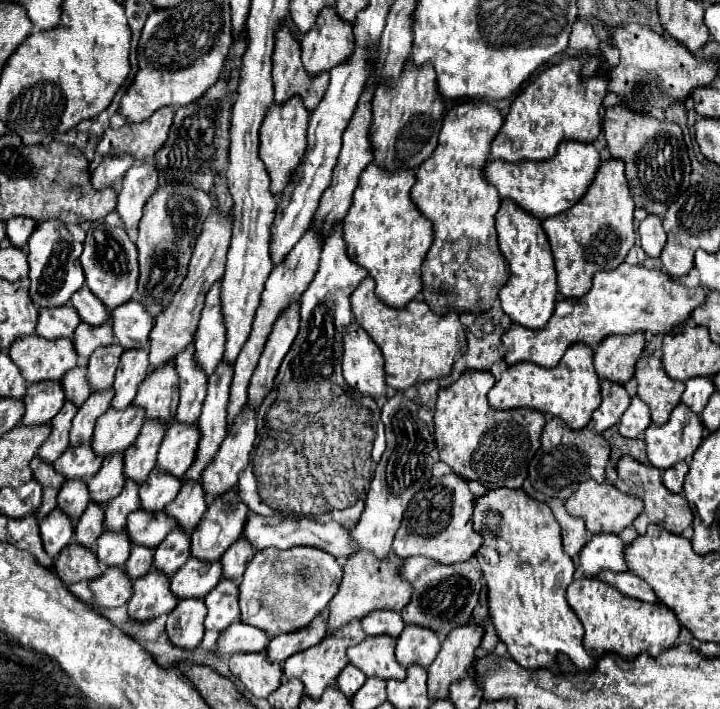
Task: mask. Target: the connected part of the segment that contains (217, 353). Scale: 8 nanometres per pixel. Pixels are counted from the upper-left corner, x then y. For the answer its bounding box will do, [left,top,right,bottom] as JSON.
[194,283,226,377]

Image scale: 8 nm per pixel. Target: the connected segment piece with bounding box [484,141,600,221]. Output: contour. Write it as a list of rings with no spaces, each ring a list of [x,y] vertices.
[[[562,141],[552,159],[546,161],[492,161],[484,165],[484,179],[498,191],[500,199],[512,199],[522,209],[532,213],[536,219],[546,219],[570,209],[592,183],[596,169],[600,165],[600,155],[592,143]]]

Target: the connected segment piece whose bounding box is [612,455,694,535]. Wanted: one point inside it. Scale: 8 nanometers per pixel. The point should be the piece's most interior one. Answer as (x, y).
(664, 506)

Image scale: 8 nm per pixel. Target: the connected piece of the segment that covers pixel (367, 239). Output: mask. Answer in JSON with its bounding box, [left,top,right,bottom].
[342,163,432,309]

